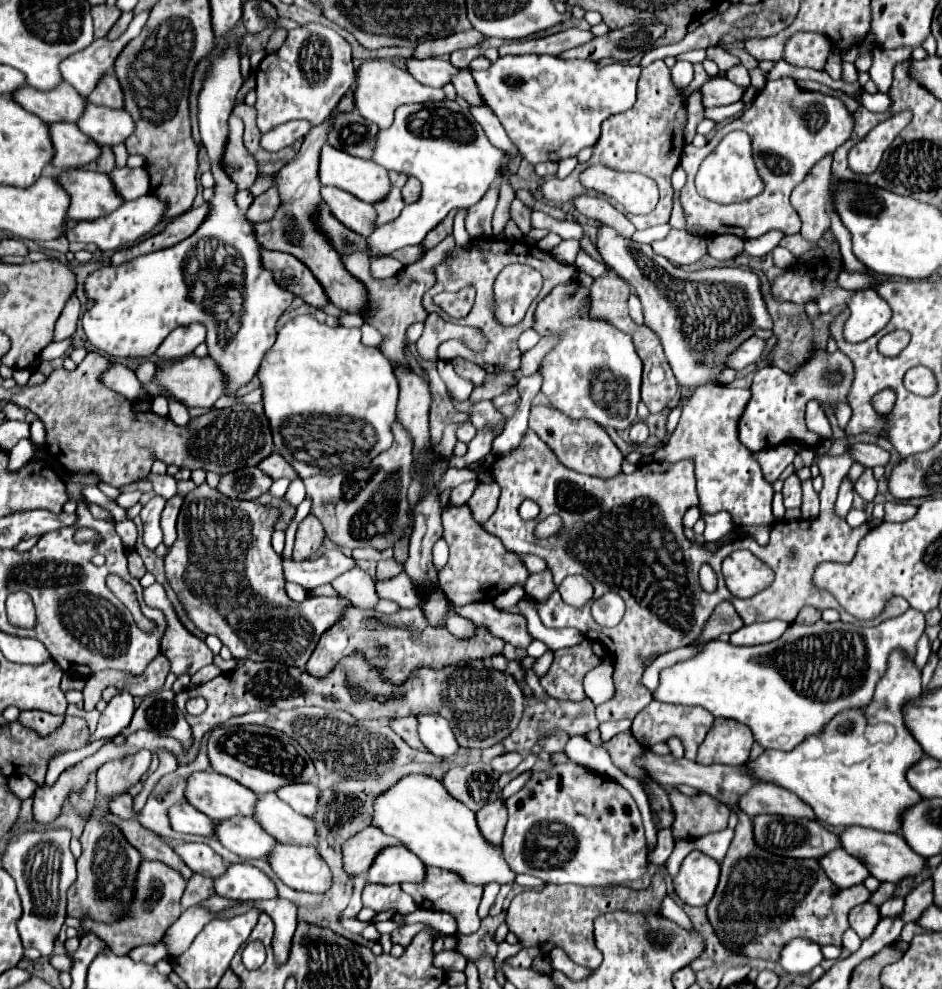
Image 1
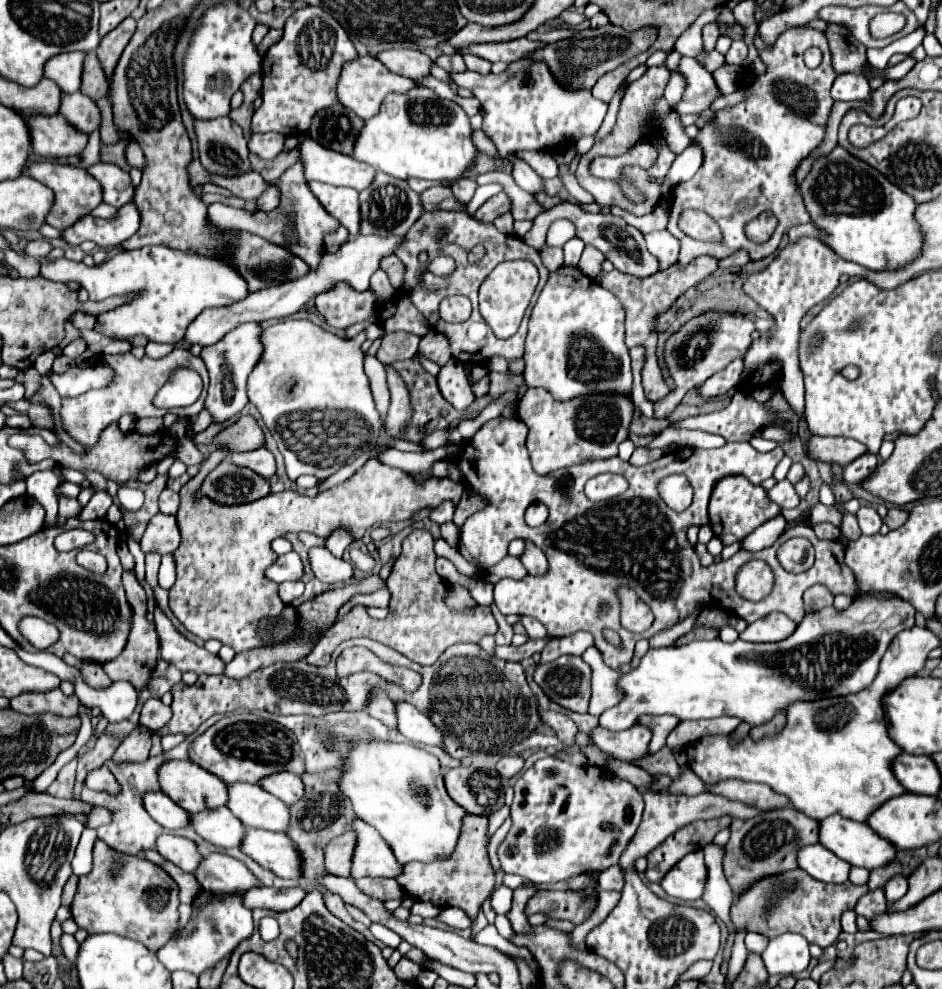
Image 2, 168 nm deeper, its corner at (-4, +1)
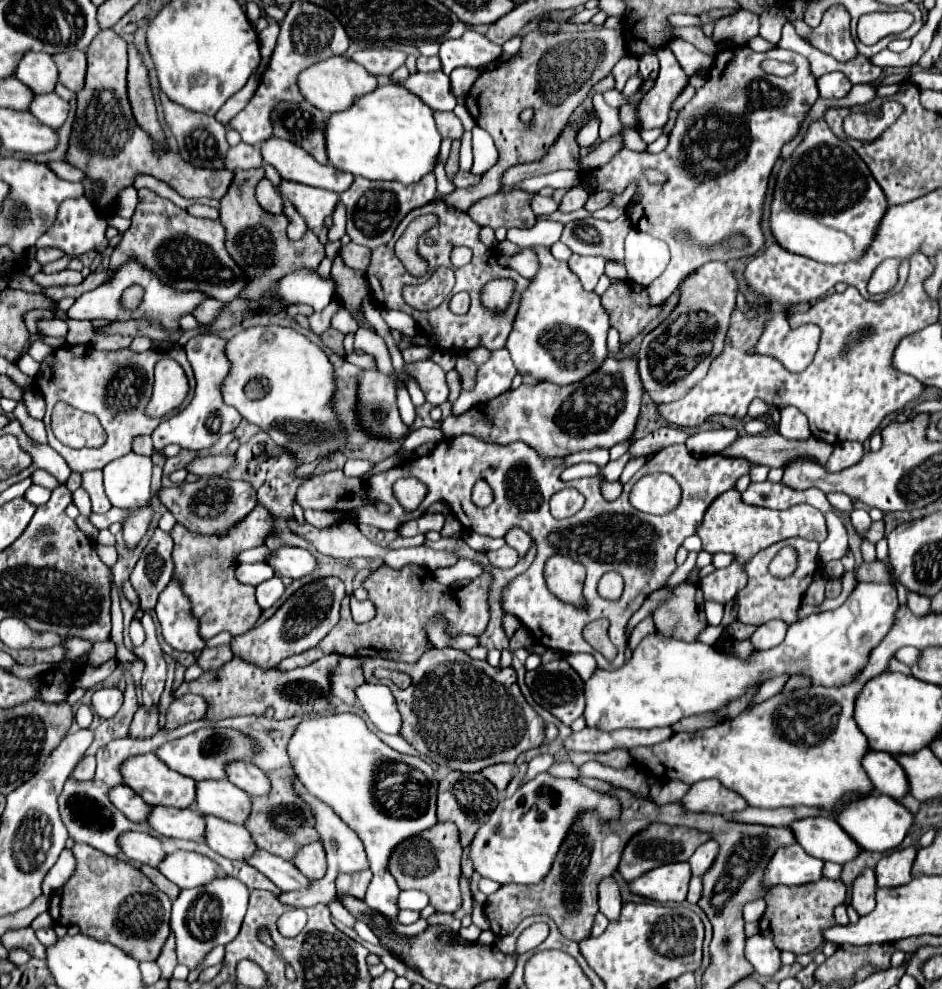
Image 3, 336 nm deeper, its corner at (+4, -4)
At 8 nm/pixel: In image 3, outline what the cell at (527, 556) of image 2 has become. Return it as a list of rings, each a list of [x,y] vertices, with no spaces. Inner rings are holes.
[[[512,528],[512,530],[504,536],[504,540],[506,540],[508,546],[512,546],[512,548],[518,552],[520,558],[524,558],[526,552],[530,550],[530,546],[532,546],[532,540],[530,540],[530,538],[524,534],[524,530],[520,530],[520,528]]]

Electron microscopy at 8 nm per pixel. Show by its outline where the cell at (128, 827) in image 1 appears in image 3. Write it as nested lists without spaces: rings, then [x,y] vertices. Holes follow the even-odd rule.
[[[144,864],[140,870],[142,870],[164,894],[168,894],[170,900],[176,900],[176,896],[180,894],[180,888],[178,888],[174,882],[170,882],[158,868],[152,868],[152,866],[146,866],[146,864]]]

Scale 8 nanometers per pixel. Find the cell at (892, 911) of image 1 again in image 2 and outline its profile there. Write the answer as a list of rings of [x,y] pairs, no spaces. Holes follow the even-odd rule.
[[[896,875],[896,877],[888,879],[884,891],[886,891],[888,903],[894,903],[896,899],[900,899],[900,897],[906,895],[906,891],[908,891],[908,879],[904,875]]]

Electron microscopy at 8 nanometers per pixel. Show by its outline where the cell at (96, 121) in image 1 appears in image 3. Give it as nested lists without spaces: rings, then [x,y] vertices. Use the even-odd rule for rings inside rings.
[[[40,94],[34,98],[32,102],[32,114],[44,122],[46,126],[58,130],[62,128],[62,124],[66,122],[68,118],[68,110],[70,110],[70,104],[66,100],[62,100],[58,94]]]

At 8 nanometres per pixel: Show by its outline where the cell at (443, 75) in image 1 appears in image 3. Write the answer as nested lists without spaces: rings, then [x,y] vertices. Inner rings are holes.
[[[397,47],[393,50],[389,50],[389,48],[365,48],[352,56],[352,60],[360,62],[374,76],[392,76],[394,70],[398,70],[400,66],[406,64],[406,58],[408,58],[408,54],[398,51]]]

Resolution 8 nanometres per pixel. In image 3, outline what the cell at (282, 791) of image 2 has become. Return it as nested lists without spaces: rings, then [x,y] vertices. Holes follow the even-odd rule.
[[[250,762],[228,764],[228,780],[250,796],[268,796],[272,790],[268,774]]]

